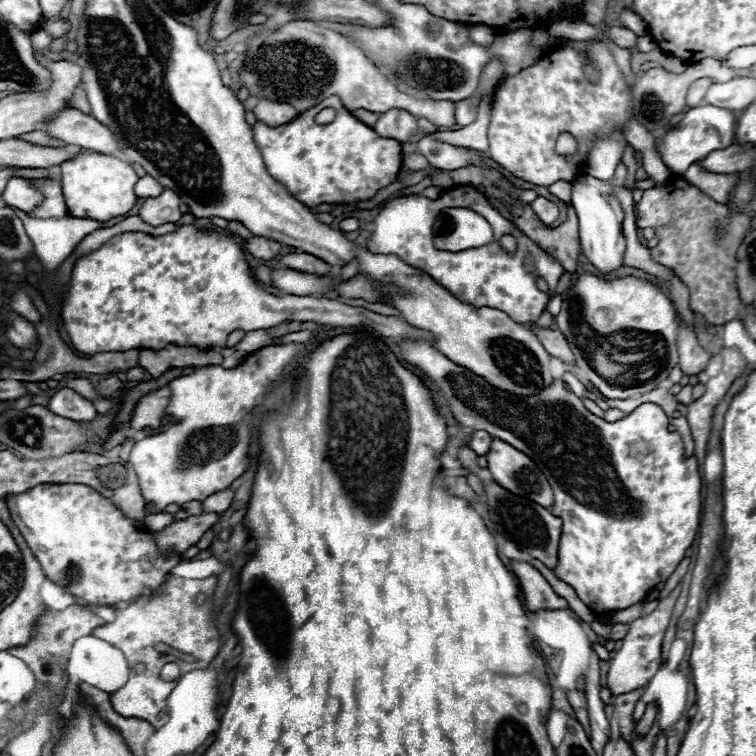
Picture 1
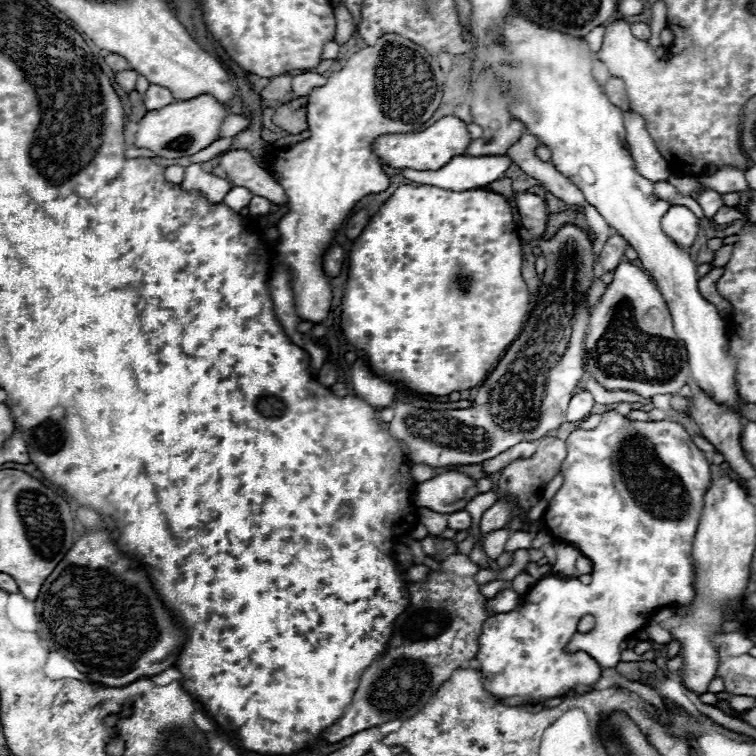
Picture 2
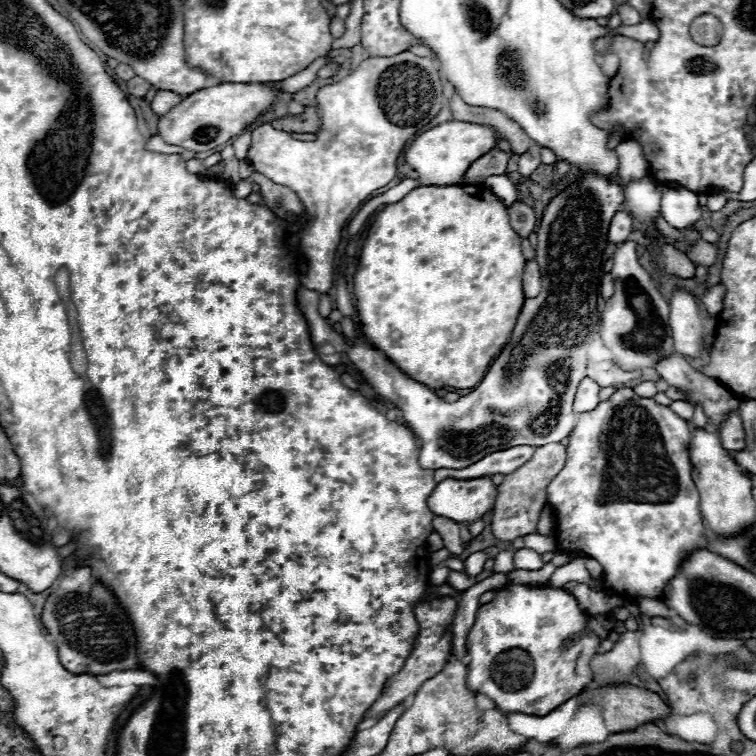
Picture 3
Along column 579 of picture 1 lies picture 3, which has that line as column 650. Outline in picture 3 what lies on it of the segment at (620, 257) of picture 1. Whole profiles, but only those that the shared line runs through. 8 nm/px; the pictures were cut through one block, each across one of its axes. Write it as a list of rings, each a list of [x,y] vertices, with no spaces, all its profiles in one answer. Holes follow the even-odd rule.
[[[646,176],[642,180],[626,184],[624,194],[626,194],[626,200],[624,200],[626,212],[636,218],[638,228],[646,234],[650,222],[656,222],[662,186],[652,176]]]

